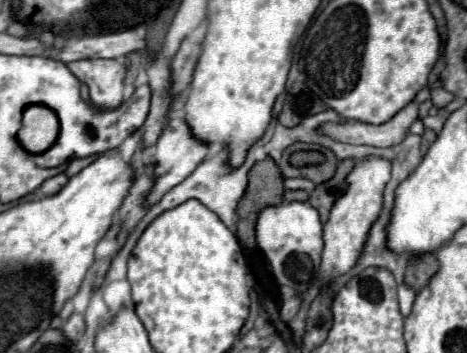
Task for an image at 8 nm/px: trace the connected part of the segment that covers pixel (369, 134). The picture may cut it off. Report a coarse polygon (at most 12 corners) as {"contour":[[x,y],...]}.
{"contour":[[417,102],[391,120],[327,122],[319,134],[345,144],[389,148],[417,120]]}

